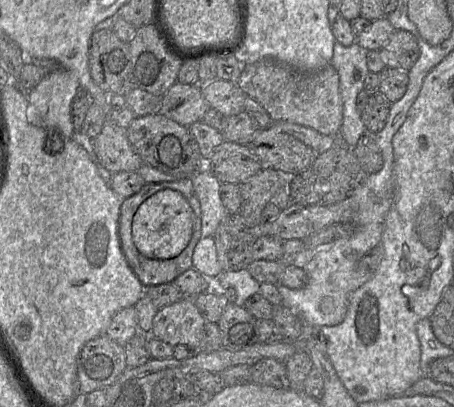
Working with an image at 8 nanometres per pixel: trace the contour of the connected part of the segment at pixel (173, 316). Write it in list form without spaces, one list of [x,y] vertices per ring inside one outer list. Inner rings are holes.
[[[182,297],[157,311],[150,336],[173,348],[179,345],[199,348],[205,323],[193,298]]]

